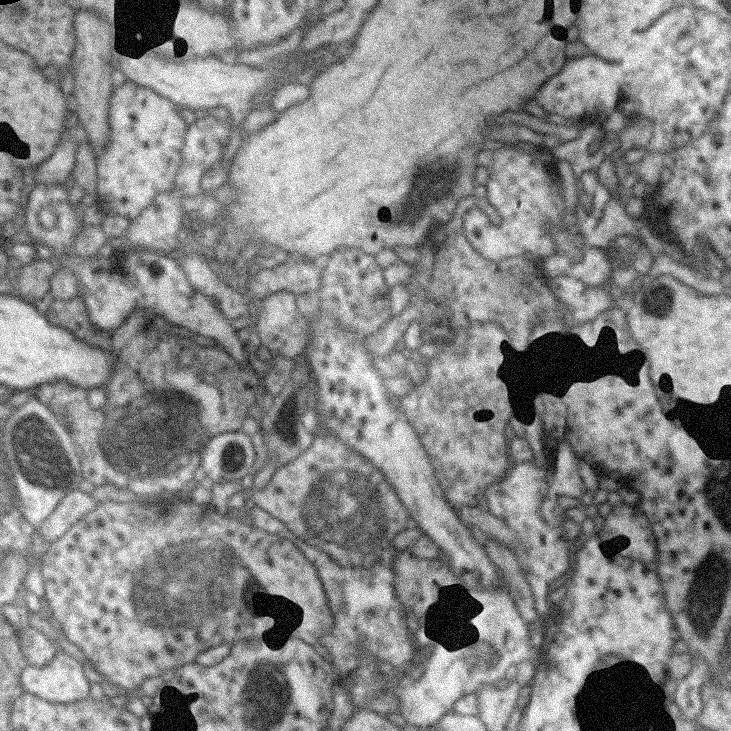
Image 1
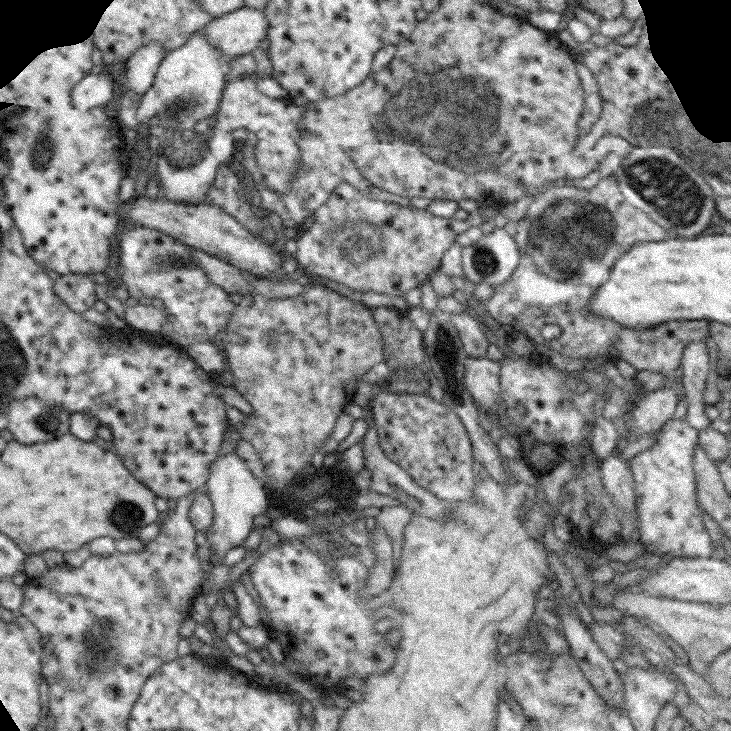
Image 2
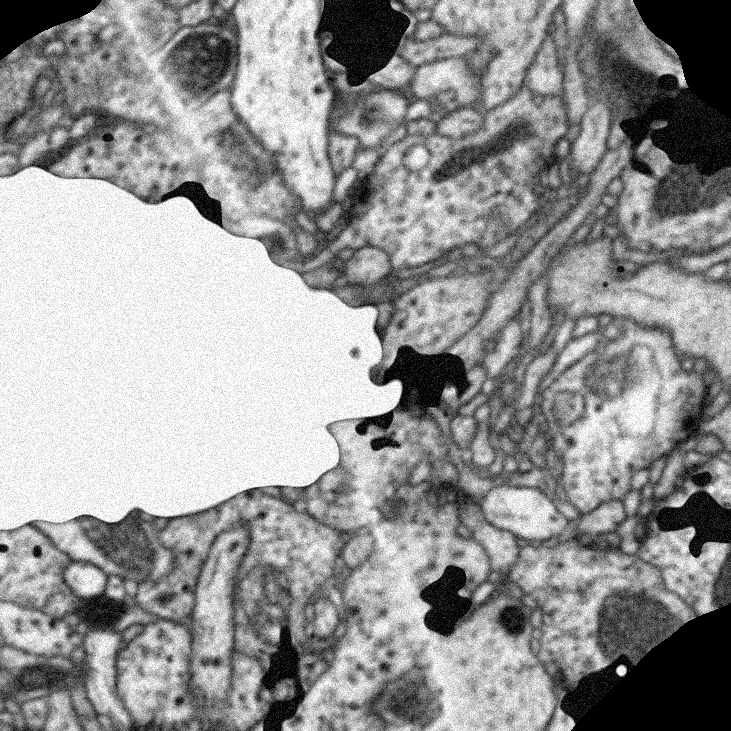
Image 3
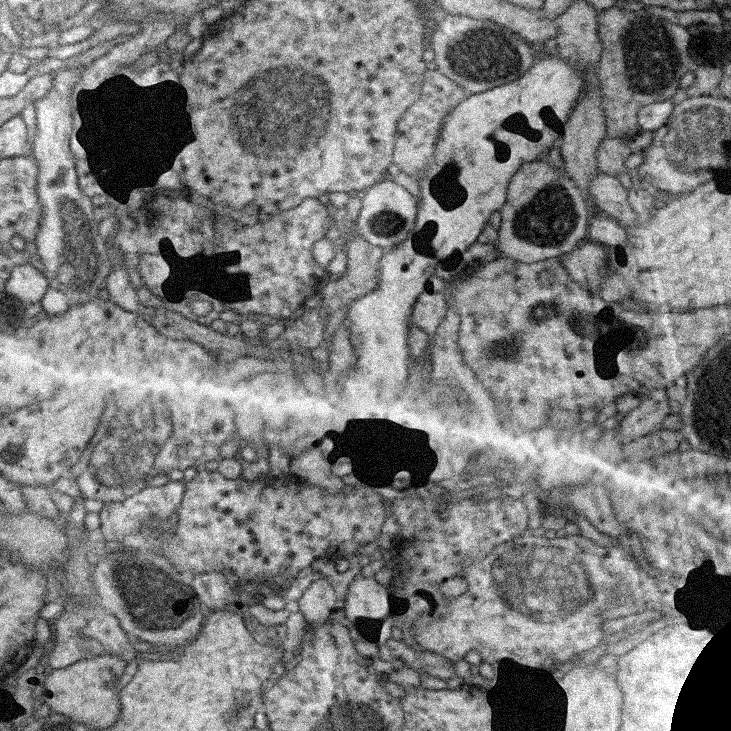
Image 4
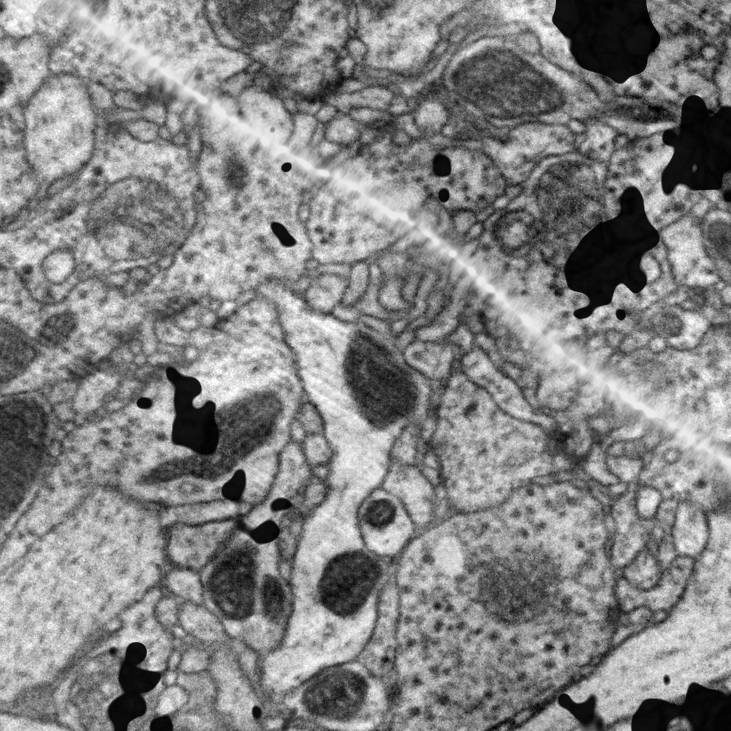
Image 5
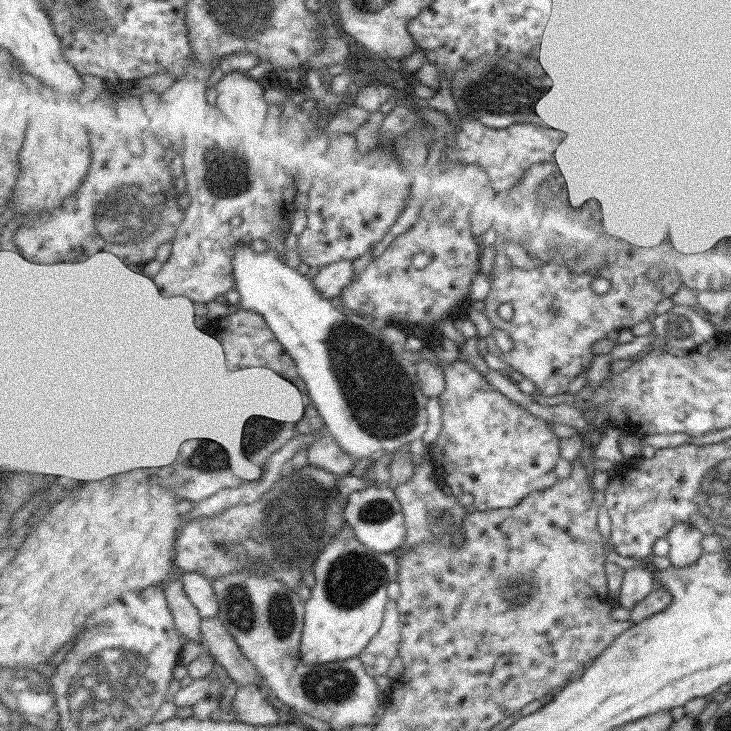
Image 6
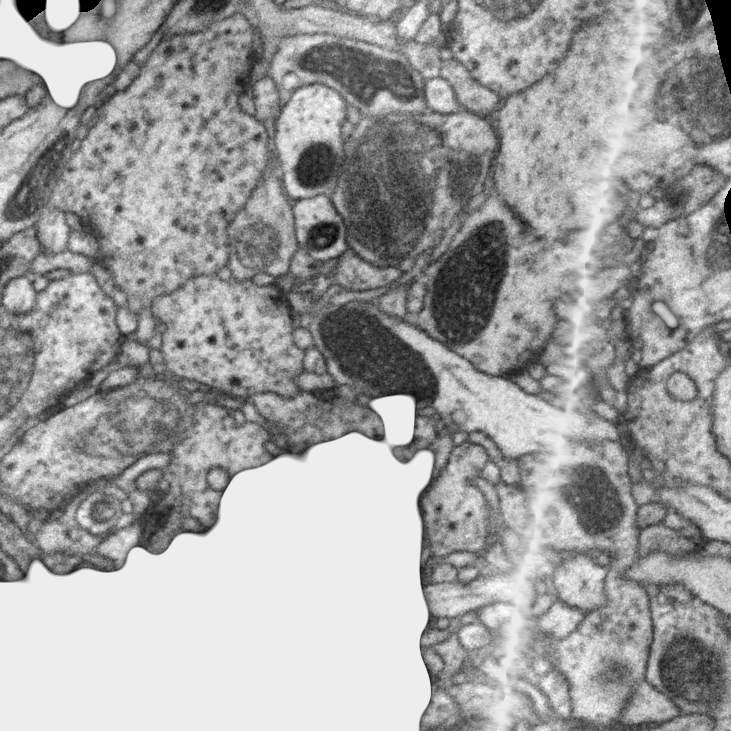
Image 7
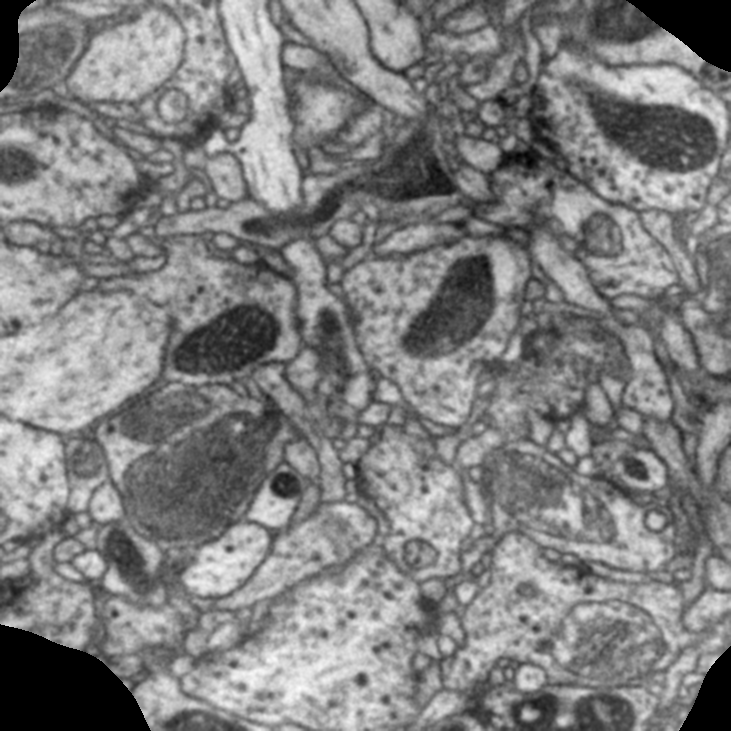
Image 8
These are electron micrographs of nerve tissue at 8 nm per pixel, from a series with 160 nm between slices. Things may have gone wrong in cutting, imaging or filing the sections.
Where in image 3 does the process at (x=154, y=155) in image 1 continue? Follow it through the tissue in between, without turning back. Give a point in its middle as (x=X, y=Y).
(x=431, y=79)

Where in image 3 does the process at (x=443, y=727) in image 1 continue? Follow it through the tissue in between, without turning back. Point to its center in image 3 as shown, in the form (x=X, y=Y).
(x=101, y=647)

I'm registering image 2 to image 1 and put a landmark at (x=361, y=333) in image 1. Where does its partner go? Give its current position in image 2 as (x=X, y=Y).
(x=404, y=410)

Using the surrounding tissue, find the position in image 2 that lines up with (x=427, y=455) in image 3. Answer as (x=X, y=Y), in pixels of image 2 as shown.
(x=287, y=433)

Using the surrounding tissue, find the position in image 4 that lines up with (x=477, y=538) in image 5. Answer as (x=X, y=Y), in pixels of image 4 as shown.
(x=308, y=169)

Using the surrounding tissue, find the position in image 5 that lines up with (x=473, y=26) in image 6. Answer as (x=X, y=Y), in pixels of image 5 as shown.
(x=478, y=24)

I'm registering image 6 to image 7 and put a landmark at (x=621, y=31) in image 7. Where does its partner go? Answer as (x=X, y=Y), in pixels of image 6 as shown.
(x=22, y=606)

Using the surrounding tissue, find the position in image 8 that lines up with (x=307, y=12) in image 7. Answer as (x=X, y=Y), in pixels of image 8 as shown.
(x=135, y=649)

